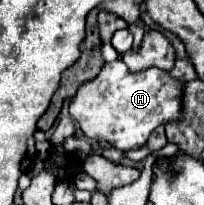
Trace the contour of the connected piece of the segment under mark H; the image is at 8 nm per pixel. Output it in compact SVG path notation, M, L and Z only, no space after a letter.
M112 61L112 63L104 63L102 71L92 81L86 81L82 89L76 91L76 95L70 99L68 111L90 141L96 141L96 139L108 141L110 145L114 145L120 151L142 149L158 125L178 119L180 109L182 109L182 87L184 87L184 83L174 81L168 75L168 71L146 69L142 73L130 73L122 61Z

